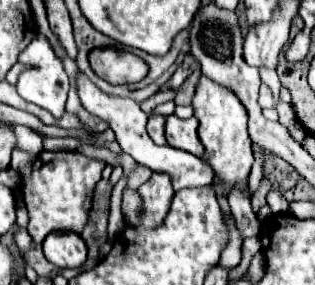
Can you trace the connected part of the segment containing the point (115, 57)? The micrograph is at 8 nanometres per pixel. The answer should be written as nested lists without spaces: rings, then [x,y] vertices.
[[[96,48],[90,52],[90,66],[110,84],[140,82],[148,74],[148,64],[142,58],[116,48]]]

